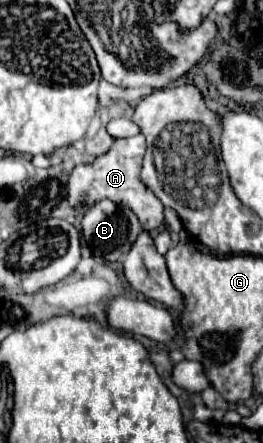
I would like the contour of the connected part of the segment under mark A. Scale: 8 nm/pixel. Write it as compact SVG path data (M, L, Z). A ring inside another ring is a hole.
M134 135L134 137L126 137L126 139L116 139L112 143L112 147L104 155L96 157L92 163L76 165L68 177L70 207L80 207L80 209L88 211L96 203L110 199L116 205L124 205L126 209L134 211L134 215L140 219L144 231L150 231L150 233L156 231L164 223L164 205L152 193L152 189L148 189L140 179L144 151L146 151L144 135Z

